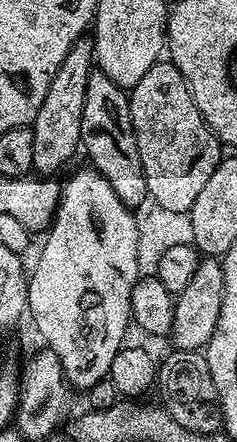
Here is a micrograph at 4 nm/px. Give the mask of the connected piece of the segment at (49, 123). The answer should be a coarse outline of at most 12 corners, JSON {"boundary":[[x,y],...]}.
{"boundary":[[94,38],[65,53],[31,122],[33,168],[55,177],[80,150]]}

